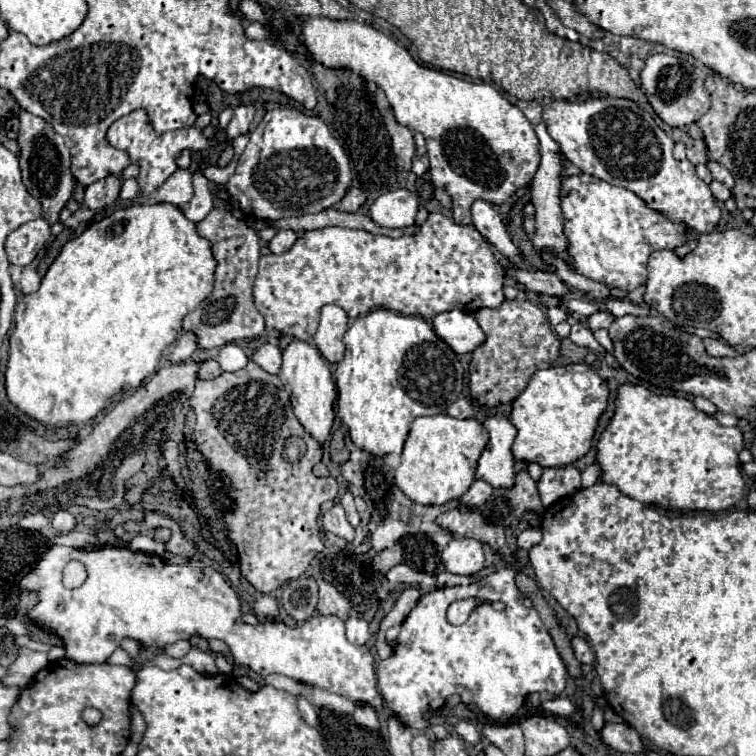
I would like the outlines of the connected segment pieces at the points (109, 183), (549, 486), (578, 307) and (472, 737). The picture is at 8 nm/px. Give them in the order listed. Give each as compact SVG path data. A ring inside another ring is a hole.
M107 176L85 190L85 206L91 210L99 210L107 204L113 204L119 198L121 180L117 176Z
M575 466L545 468L539 480L539 494L545 508L549 508L559 498L571 496L581 488L581 470Z
M563 300L563 306L567 306L571 312L575 314L583 314L583 316L591 316L595 312L599 312L599 308L593 304L593 302L585 302L585 300Z
M459 722L459 724L455 726L455 732L457 732L465 742L469 742L469 744L479 744L479 742L481 742L481 734L479 734L479 730L477 730L471 722Z

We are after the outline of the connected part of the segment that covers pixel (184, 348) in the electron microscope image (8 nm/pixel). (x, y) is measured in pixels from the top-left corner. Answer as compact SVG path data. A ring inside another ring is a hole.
M183 334L177 344L171 346L171 350L167 352L167 360L171 364L177 364L177 362L183 362L187 358L191 358L191 354L195 352L197 348L197 342L195 342L195 336L193 334Z

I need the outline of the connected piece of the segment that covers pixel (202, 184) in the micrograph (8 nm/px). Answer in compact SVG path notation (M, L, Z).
M201 172L193 174L193 198L189 202L189 208L183 212L191 222L195 222L195 218L205 218L211 208L213 208L213 196L209 190L209 182Z

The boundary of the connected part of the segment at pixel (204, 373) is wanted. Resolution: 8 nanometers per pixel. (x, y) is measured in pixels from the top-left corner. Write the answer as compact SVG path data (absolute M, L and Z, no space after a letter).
M205 360L205 362L201 362L201 370L199 370L199 378L201 380L213 380L213 378L217 378L221 374L223 374L223 370L221 370L221 366L219 366L217 360Z

